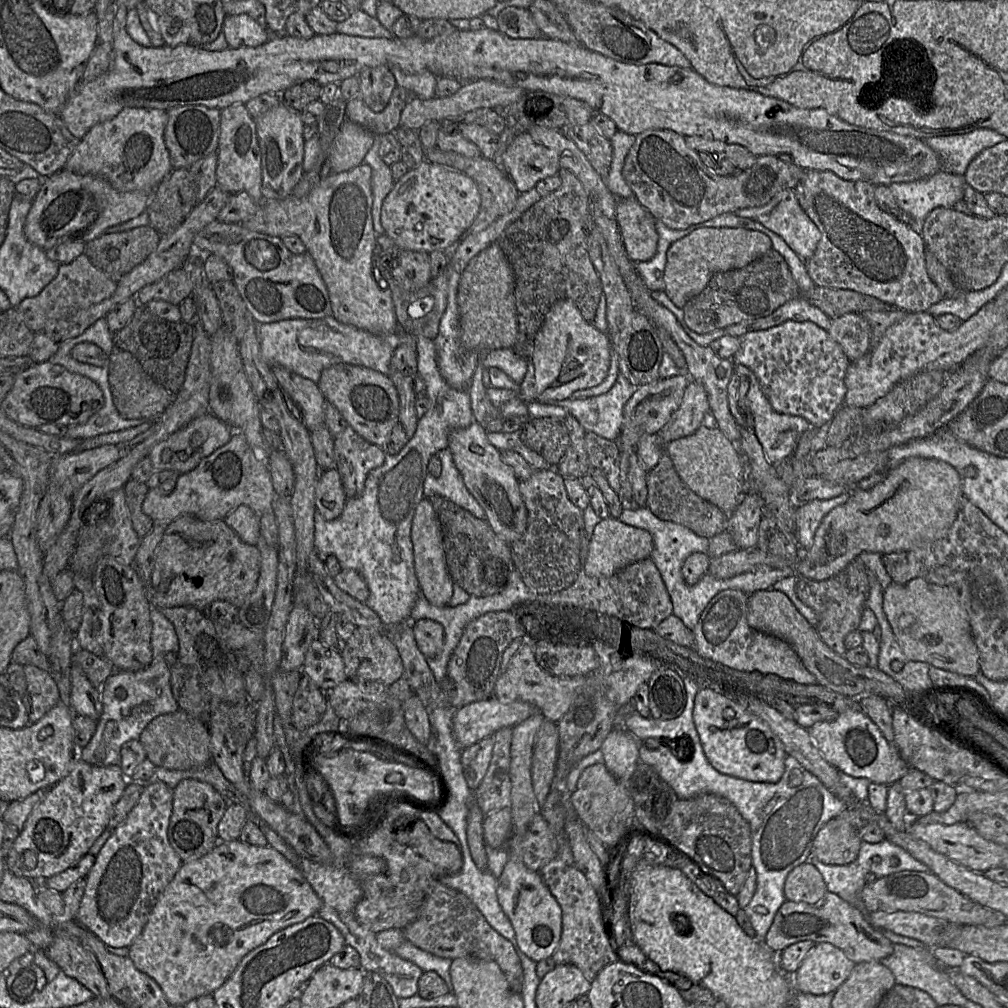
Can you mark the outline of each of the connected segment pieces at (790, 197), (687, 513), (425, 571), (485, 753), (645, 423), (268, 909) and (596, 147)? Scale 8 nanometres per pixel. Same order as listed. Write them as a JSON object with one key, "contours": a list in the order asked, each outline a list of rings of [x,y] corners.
{"contours":[[[[793,189],[779,192],[763,206],[743,208],[737,210],[735,214],[742,218],[755,220],[780,236],[805,261],[813,256],[821,238],[819,229],[801,208]]],[[[663,453],[657,465],[646,473],[646,482],[648,489],[646,507],[659,519],[681,524],[708,539],[726,531],[728,515],[689,489],[679,477],[667,454]]],[[[424,498],[416,507],[412,521],[411,541],[414,568],[421,594],[437,607],[446,606],[453,595],[454,581],[446,566],[441,523],[429,499]]],[[[493,736],[461,749],[461,765],[469,789],[474,791],[484,778],[489,767],[494,745]]],[[[678,374],[668,378],[659,378],[655,382],[638,387],[624,407],[621,434],[615,441],[620,446],[620,489],[618,496],[623,500],[632,500],[632,484],[628,479],[629,456],[636,451],[637,443],[643,434],[658,434],[679,407],[684,391],[692,381],[689,375]]],[[[239,839],[230,842],[218,842],[208,853],[182,863],[172,881],[165,887],[157,899],[142,932],[128,947],[128,957],[133,961],[139,971],[147,974],[156,981],[169,1004],[182,1005],[197,997],[212,994],[230,977],[240,960],[247,953],[264,944],[277,931],[302,922],[308,917],[317,915],[321,906],[321,899],[300,870],[274,848],[268,845],[251,845]]],[[[590,121],[584,125],[568,125],[562,130],[584,153],[595,171],[606,180],[612,162],[612,145]]]]}

